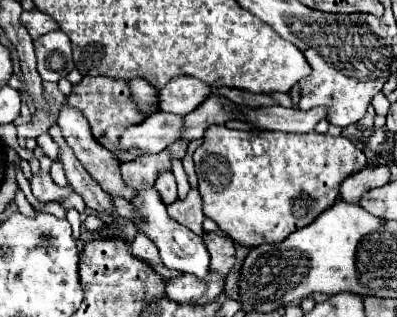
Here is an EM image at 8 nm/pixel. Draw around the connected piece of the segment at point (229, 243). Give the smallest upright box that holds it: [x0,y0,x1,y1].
[203,232,235,278]

